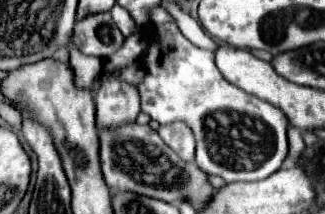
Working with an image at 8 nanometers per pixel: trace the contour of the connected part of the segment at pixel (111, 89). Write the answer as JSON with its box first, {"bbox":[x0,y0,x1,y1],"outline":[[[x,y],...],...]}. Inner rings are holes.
{"bbox":[95,74,139,128],"outline":[[[111,74],[95,94],[97,128],[117,128],[121,124],[135,122],[139,110],[139,94],[131,84],[123,84]]]}

